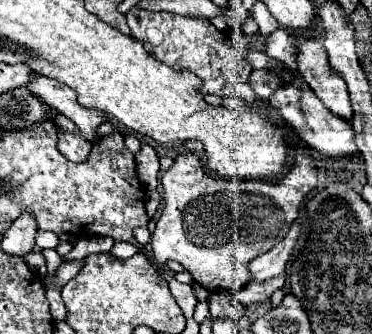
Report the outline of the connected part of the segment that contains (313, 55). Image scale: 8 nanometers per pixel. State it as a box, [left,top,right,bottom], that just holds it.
[298,41,352,121]

